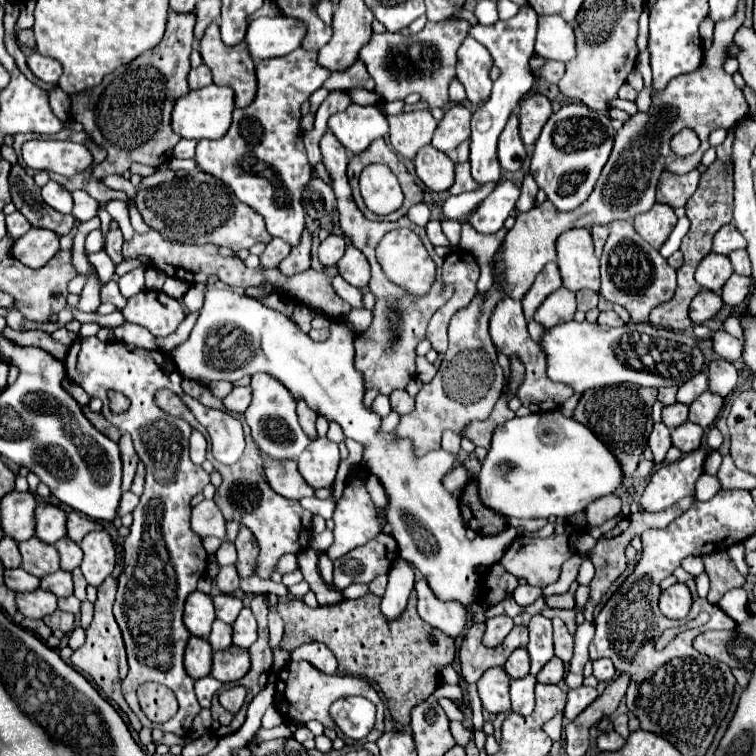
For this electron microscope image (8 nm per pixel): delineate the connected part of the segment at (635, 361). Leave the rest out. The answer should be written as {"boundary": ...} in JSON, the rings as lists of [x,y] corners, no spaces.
{"boundary":[[[568,321],[548,329],[540,347],[548,359],[548,377],[570,385],[576,393],[618,383],[634,383],[642,387],[680,387],[706,369],[704,353],[692,335],[656,329],[650,323],[632,321],[622,327],[606,327],[588,321]]]}

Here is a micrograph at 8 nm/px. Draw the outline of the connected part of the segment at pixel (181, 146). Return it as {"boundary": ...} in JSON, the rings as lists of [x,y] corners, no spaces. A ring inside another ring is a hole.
{"boundary":[[[182,139],[176,145],[176,149],[174,149],[174,157],[178,157],[178,159],[190,159],[190,157],[194,157],[194,147],[196,147],[196,141]]]}

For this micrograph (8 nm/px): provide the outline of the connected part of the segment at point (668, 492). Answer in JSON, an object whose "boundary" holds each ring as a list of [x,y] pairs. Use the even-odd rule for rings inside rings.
{"boundary":[[[700,447],[676,463],[662,463],[640,497],[640,509],[652,511],[656,507],[670,507],[682,497],[694,497],[694,485],[704,473],[706,455],[708,451]]]}

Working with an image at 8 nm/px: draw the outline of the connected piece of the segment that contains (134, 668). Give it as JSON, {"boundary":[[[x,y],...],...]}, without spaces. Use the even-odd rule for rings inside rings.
{"boundary":[[[86,337],[72,343],[64,363],[66,373],[74,383],[78,383],[88,395],[102,399],[104,405],[100,413],[106,421],[132,435],[134,449],[146,465],[146,487],[138,507],[132,511],[134,523],[130,535],[124,539],[126,565],[118,577],[118,593],[114,601],[114,617],[124,637],[130,667],[128,675],[122,679],[122,693],[130,709],[140,717],[142,725],[146,725],[144,713],[138,707],[136,687],[146,681],[170,687],[178,695],[180,711],[170,721],[154,727],[184,737],[190,733],[192,719],[202,707],[194,695],[194,679],[184,671],[182,659],[190,631],[182,623],[182,609],[186,597],[196,591],[196,583],[208,565],[202,539],[190,529],[190,499],[210,483],[210,475],[190,461],[190,425],[180,417],[168,415],[154,401],[160,389],[180,393],[182,375],[176,371],[172,357],[164,351],[142,349],[122,341],[104,343],[98,337]],[[110,389],[124,393],[132,401],[126,413],[114,415],[108,409]]]}

